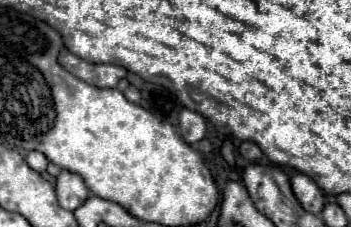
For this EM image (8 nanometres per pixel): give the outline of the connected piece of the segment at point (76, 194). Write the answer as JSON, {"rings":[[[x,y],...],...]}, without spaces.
{"rings":[[[66,169],[60,171],[60,175],[56,177],[56,197],[64,209],[68,211],[78,209],[88,199],[88,195],[90,195],[88,187],[80,175],[70,173]]]}

